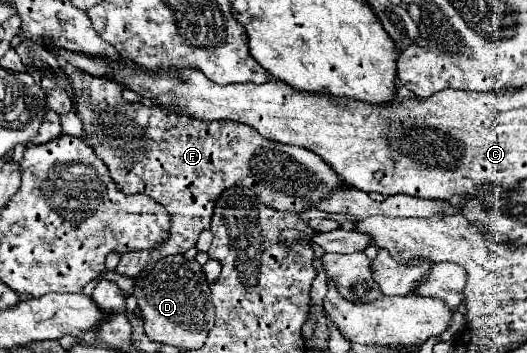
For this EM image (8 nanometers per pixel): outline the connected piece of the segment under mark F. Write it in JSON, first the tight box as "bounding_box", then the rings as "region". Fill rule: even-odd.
{"bounding_box":[75,81,343,277],"region":[[[105,81],[103,89],[99,87],[75,87],[75,107],[77,115],[83,119],[85,125],[85,143],[93,147],[95,155],[107,165],[109,175],[113,177],[115,185],[125,193],[143,193],[155,199],[159,205],[163,205],[169,213],[171,219],[171,231],[165,243],[159,243],[153,249],[143,249],[143,251],[125,251],[121,255],[121,261],[117,265],[117,273],[135,277],[147,267],[149,263],[159,261],[161,257],[167,255],[177,255],[185,253],[189,247],[197,243],[197,237],[203,229],[209,229],[213,207],[217,197],[231,185],[241,183],[243,187],[251,187],[255,195],[261,197],[261,201],[269,207],[281,209],[281,211],[305,211],[311,207],[311,203],[317,203],[323,195],[327,195],[333,187],[343,183],[343,179],[313,151],[307,151],[303,147],[293,147],[293,145],[283,145],[269,141],[261,137],[253,127],[237,121],[199,121],[191,119],[187,115],[173,115],[165,109],[158,107],[146,107],[143,103],[129,103],[121,97],[123,87]]]}

